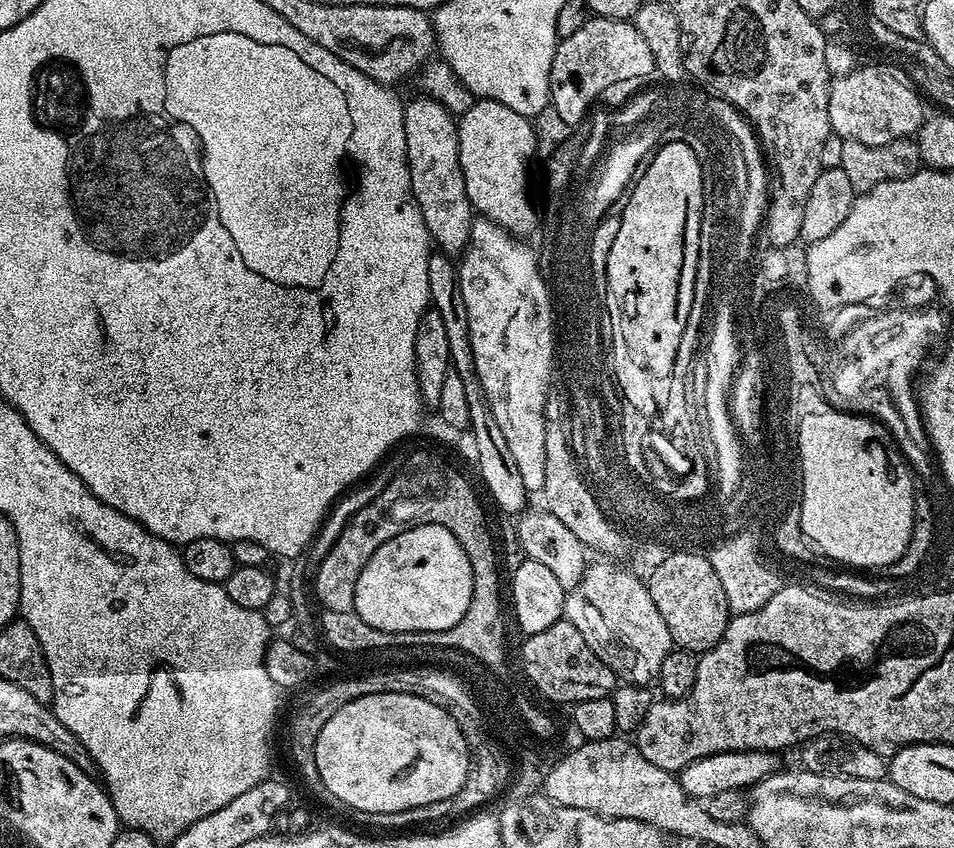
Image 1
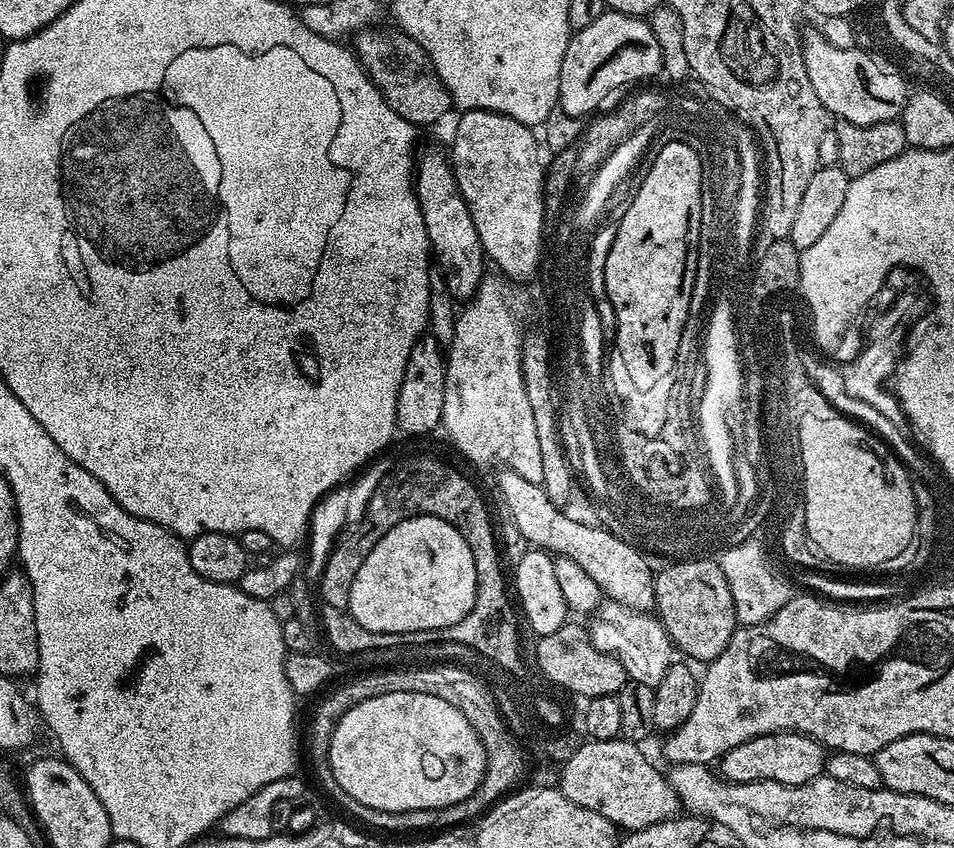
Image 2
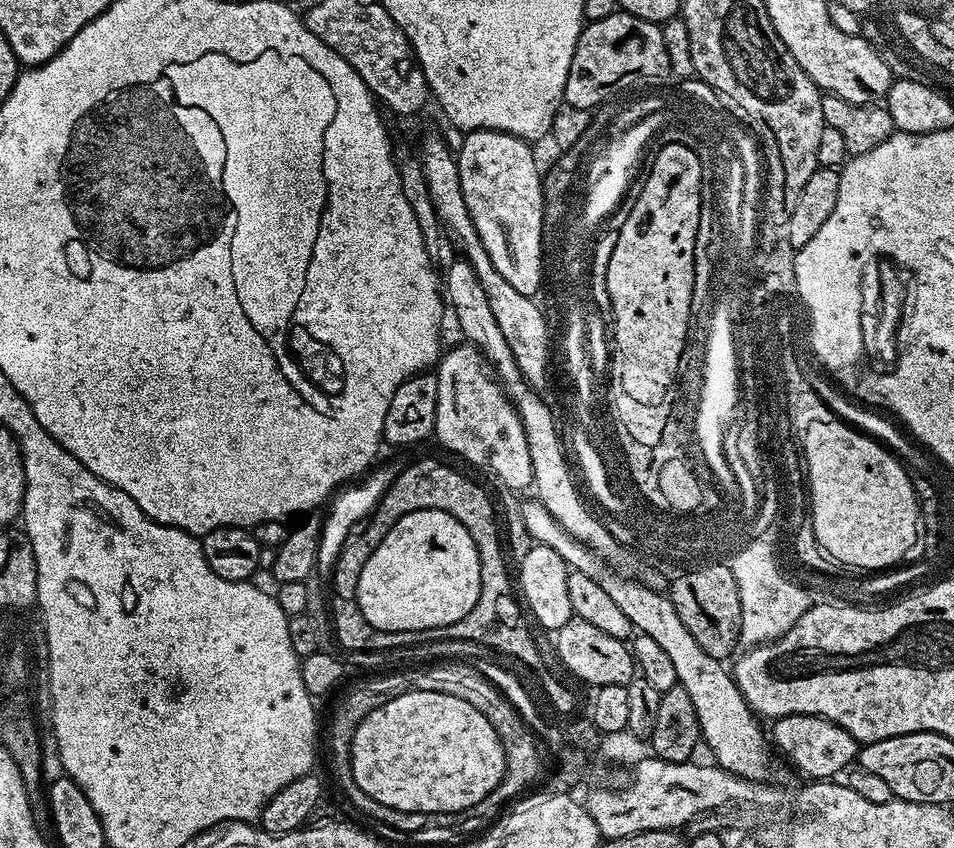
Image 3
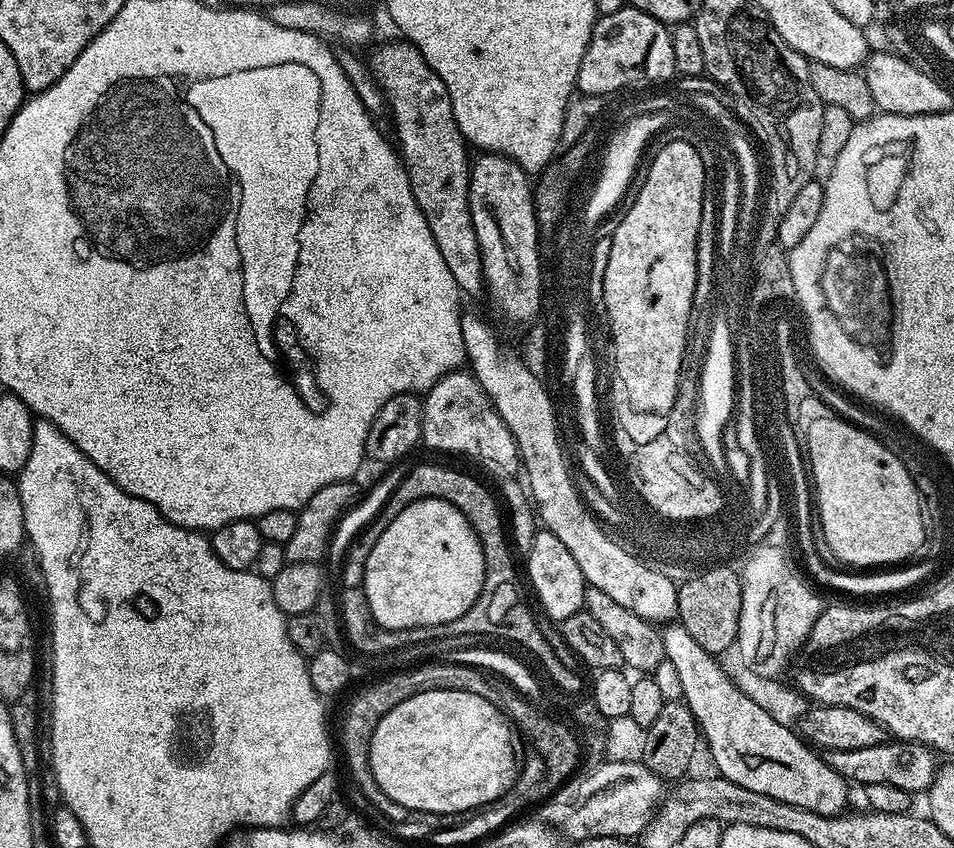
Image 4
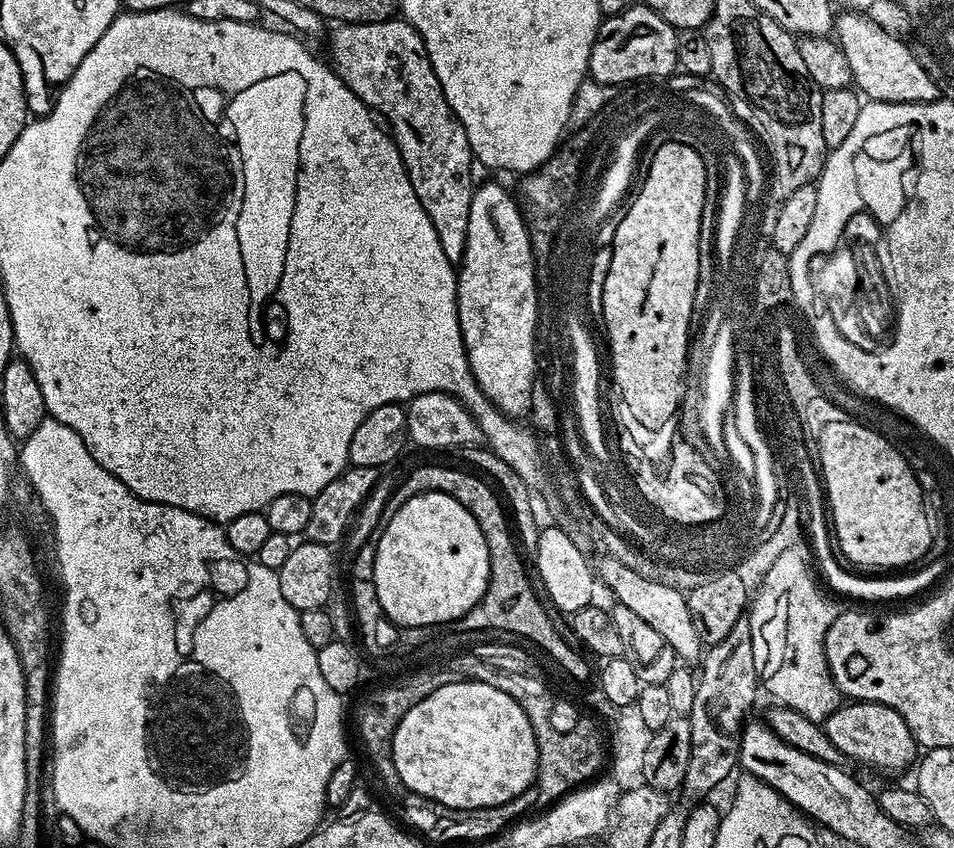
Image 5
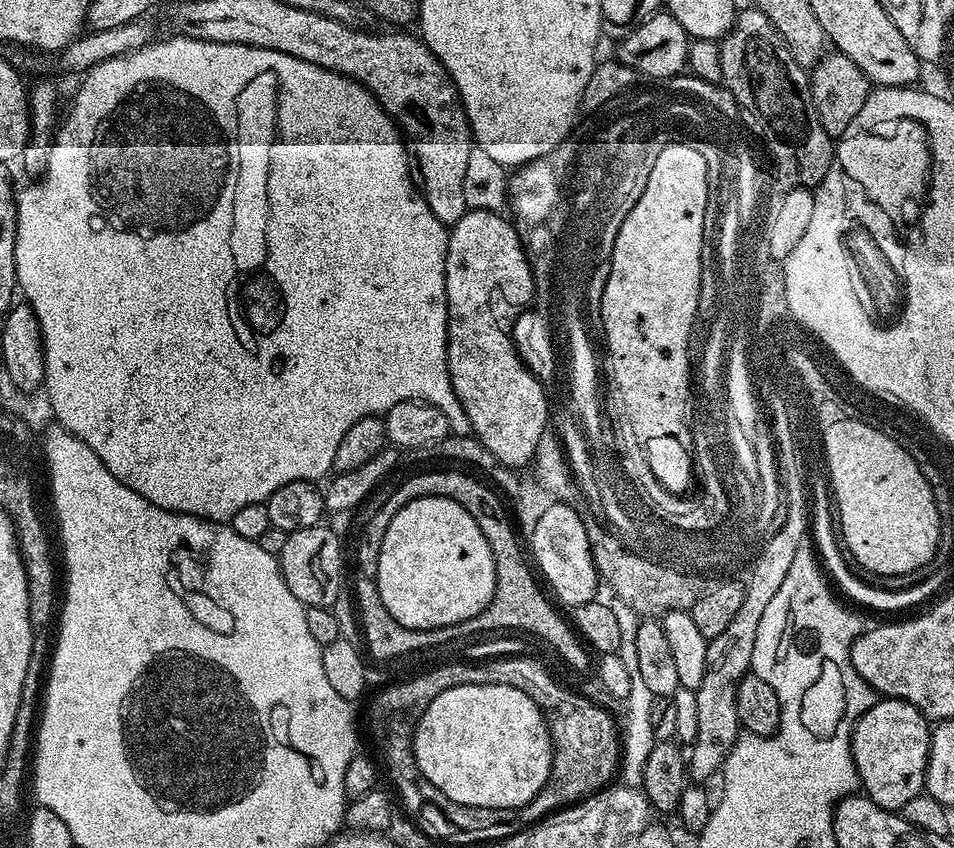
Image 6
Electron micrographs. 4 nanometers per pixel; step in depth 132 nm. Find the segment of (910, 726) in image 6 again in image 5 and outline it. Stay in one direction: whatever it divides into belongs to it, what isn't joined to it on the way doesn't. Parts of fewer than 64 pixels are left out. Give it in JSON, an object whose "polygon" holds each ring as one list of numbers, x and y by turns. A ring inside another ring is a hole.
{"polygon":[[869,700,848,702,835,708,827,720,823,721,822,727,824,733,830,738,830,742,838,746,841,757,853,756,858,763,869,764,872,768,881,768,884,772,900,772,903,768,911,769,917,763,918,745,914,734,910,734,910,726,906,726,906,718,902,718,902,714,898,714,898,710,890,706,872,704]]}

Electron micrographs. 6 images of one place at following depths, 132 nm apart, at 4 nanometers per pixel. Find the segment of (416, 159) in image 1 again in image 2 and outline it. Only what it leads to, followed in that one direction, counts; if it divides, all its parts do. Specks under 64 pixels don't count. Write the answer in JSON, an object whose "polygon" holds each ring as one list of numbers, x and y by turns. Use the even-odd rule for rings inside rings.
{"polygon":[[428,152,421,160,419,157,414,168,414,191,422,210,428,247,444,276,446,290,456,302,471,301,484,281,486,257,484,247,480,245,478,230,474,230,474,218,470,218,470,210,460,196,456,176,445,153,443,156,440,152]]}

